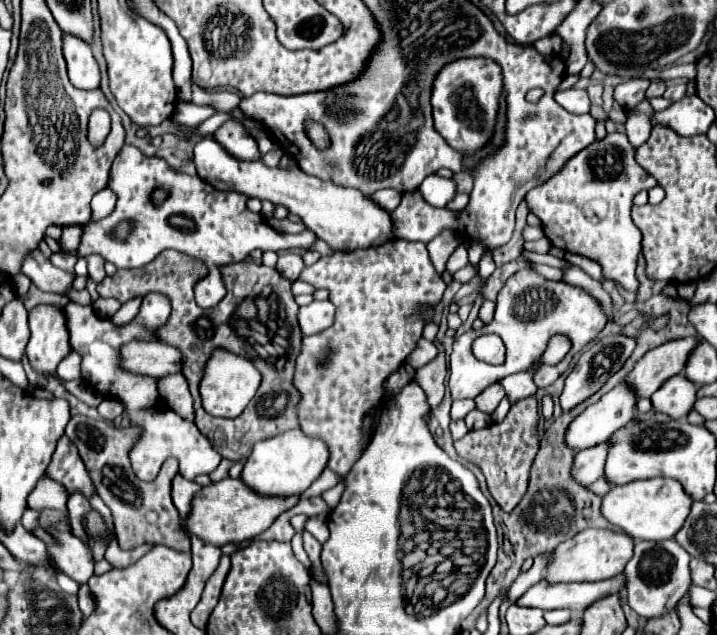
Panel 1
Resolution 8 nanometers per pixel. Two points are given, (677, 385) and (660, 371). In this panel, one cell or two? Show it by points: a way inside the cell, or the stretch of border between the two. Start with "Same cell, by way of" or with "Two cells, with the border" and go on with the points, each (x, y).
Two cells, with the border (650, 398), (656, 390), (659, 390), (666, 383), (666, 380), (683, 373)

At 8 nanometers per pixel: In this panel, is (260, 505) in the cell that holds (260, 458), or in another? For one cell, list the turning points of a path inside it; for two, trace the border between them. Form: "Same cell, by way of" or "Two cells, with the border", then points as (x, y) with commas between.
Two cells, with the border (241, 477), (241, 479), (246, 484), (248, 484), (250, 488), (253, 488), (253, 491), (259, 493), (259, 495), (277, 497), (300, 495)

